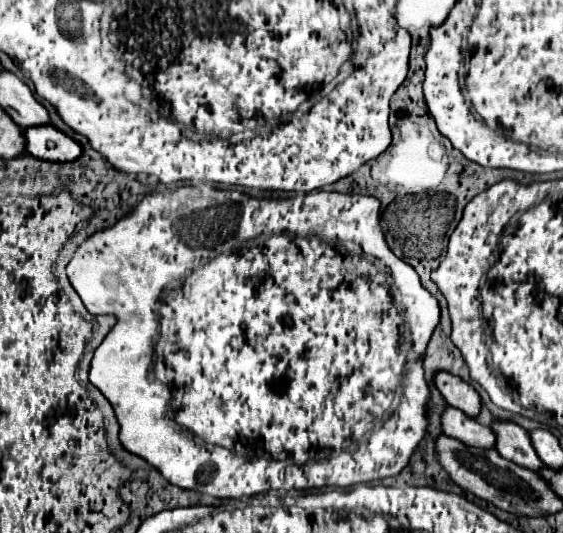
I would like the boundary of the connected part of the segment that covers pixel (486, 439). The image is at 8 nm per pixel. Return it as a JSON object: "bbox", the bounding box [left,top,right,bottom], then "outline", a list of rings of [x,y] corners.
{"bbox":[441,405,493,447],"outline":[[[445,405],[441,415],[441,425],[445,435],[451,435],[471,447],[491,447],[493,435],[489,427],[479,425],[473,417],[467,417],[463,411]]]}

